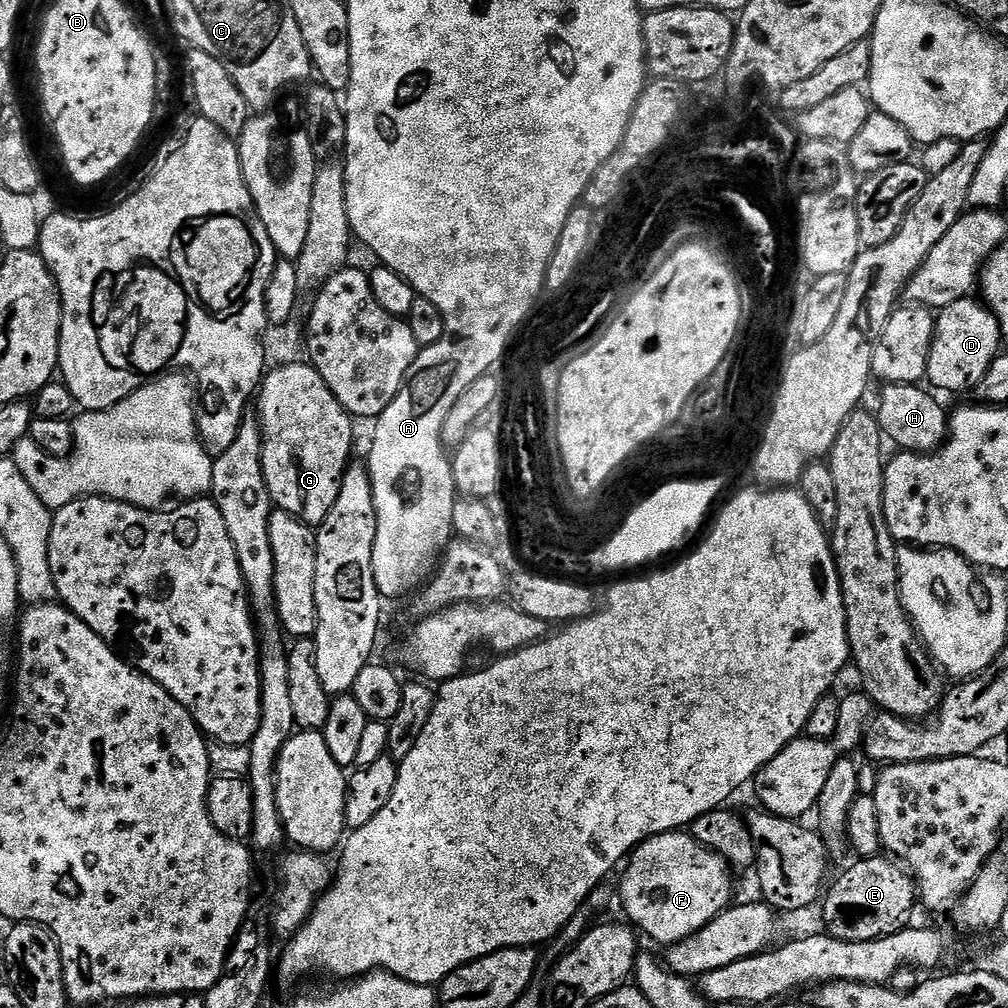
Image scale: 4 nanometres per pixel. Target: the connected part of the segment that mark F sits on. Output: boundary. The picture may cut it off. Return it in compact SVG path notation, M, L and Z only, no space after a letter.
M687 831L651 836L627 857L627 864L628 869L620 880L618 900L624 903L624 912L629 916L627 919L641 933L644 931L650 939L663 946L690 938L733 903L733 869L720 855L711 852Z

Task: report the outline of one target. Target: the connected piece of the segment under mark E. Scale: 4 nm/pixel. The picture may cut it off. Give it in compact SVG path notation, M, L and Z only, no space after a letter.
M884 854L860 858L855 862L857 864L850 865L836 881L831 881L823 897L827 935L846 942L870 942L883 936L898 934L902 929L909 927L913 923L912 911L918 908L918 889L912 873L903 864Z

